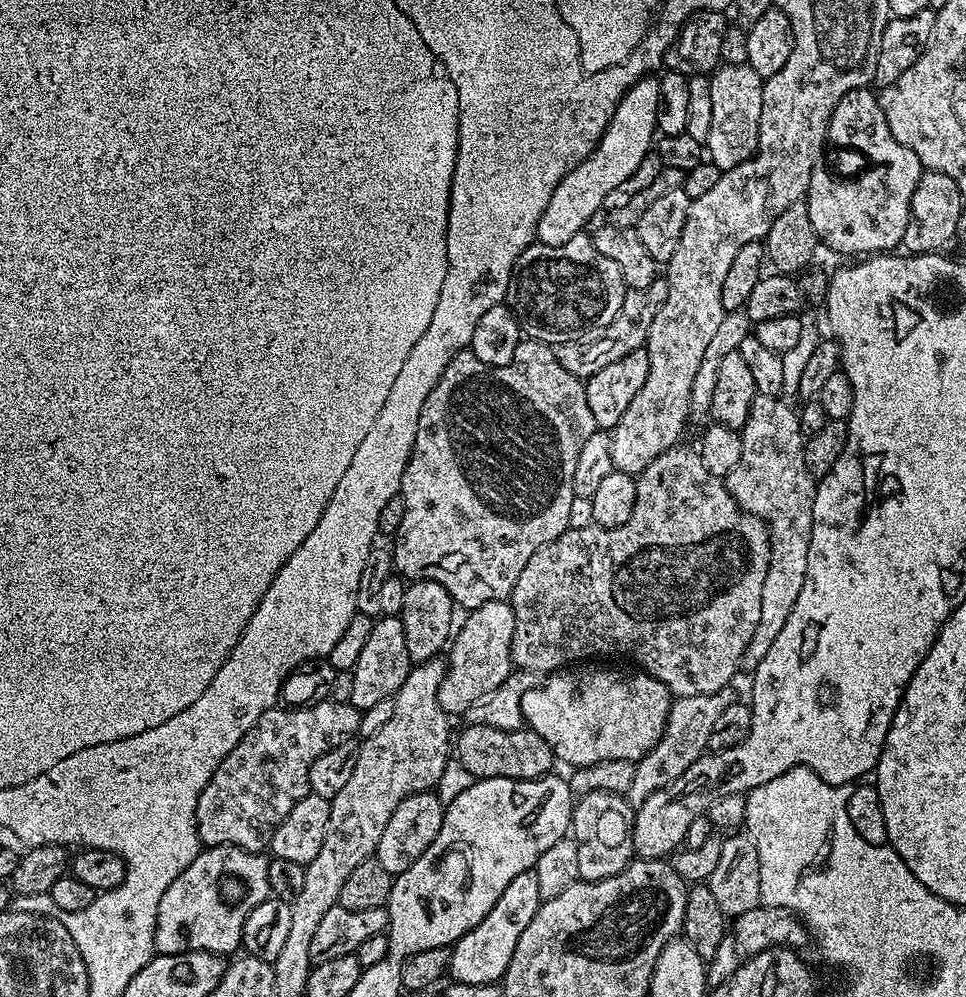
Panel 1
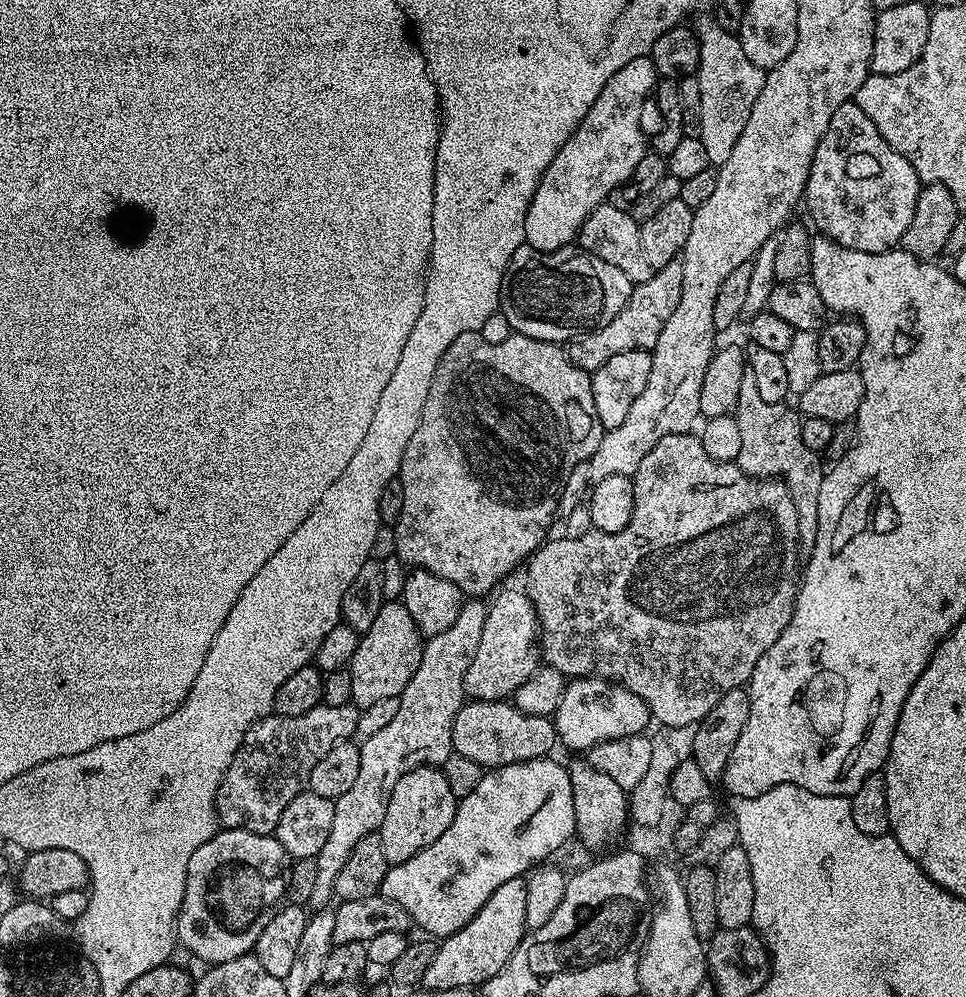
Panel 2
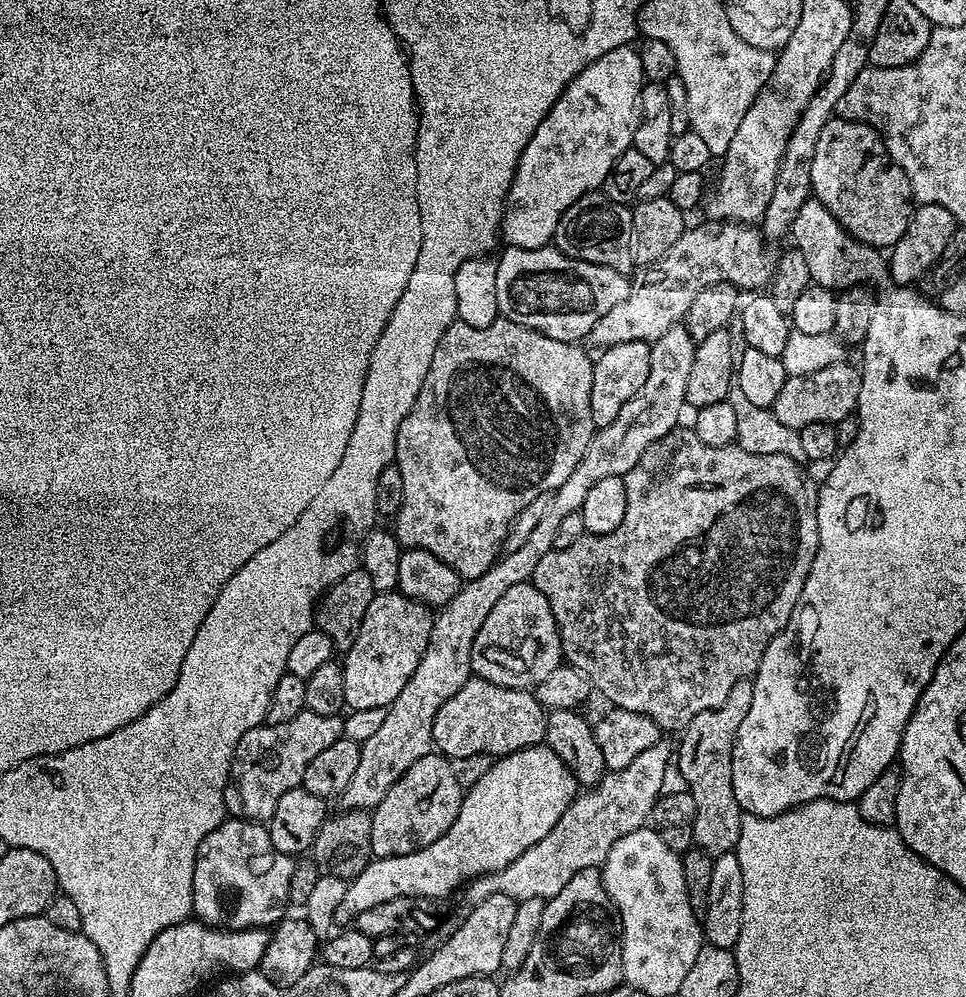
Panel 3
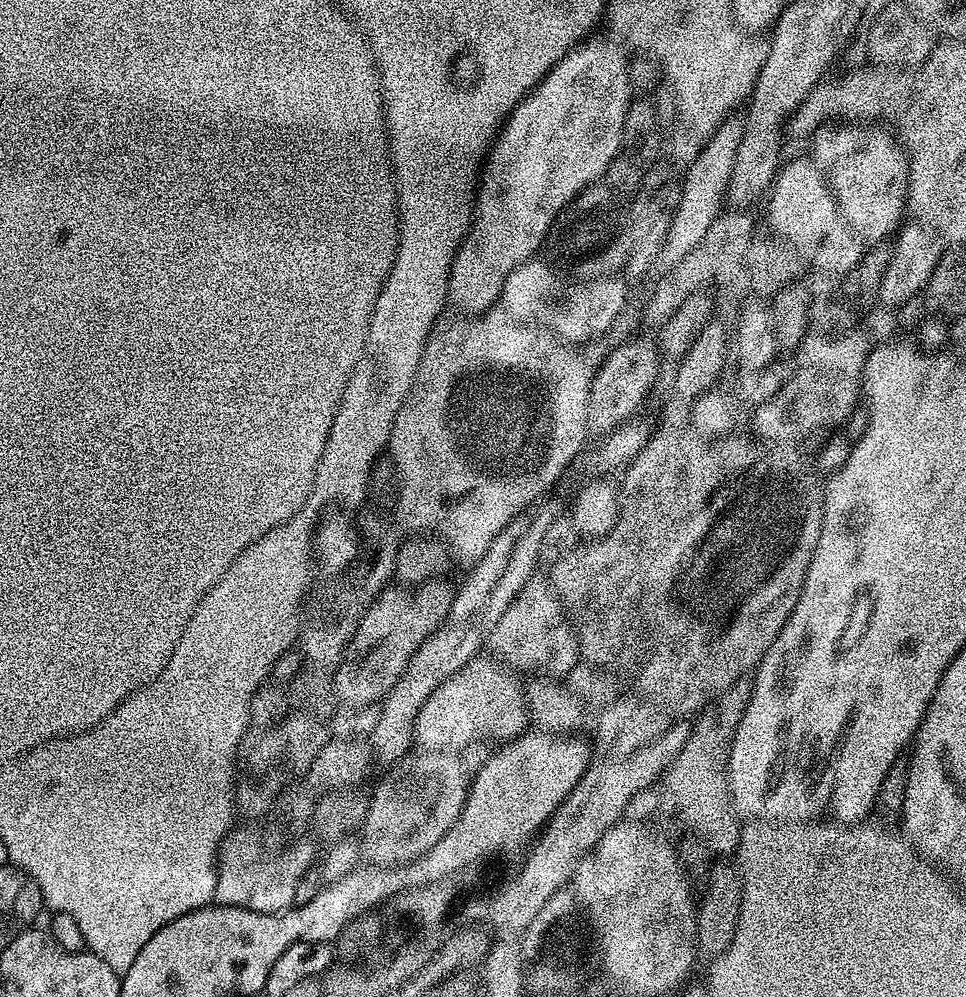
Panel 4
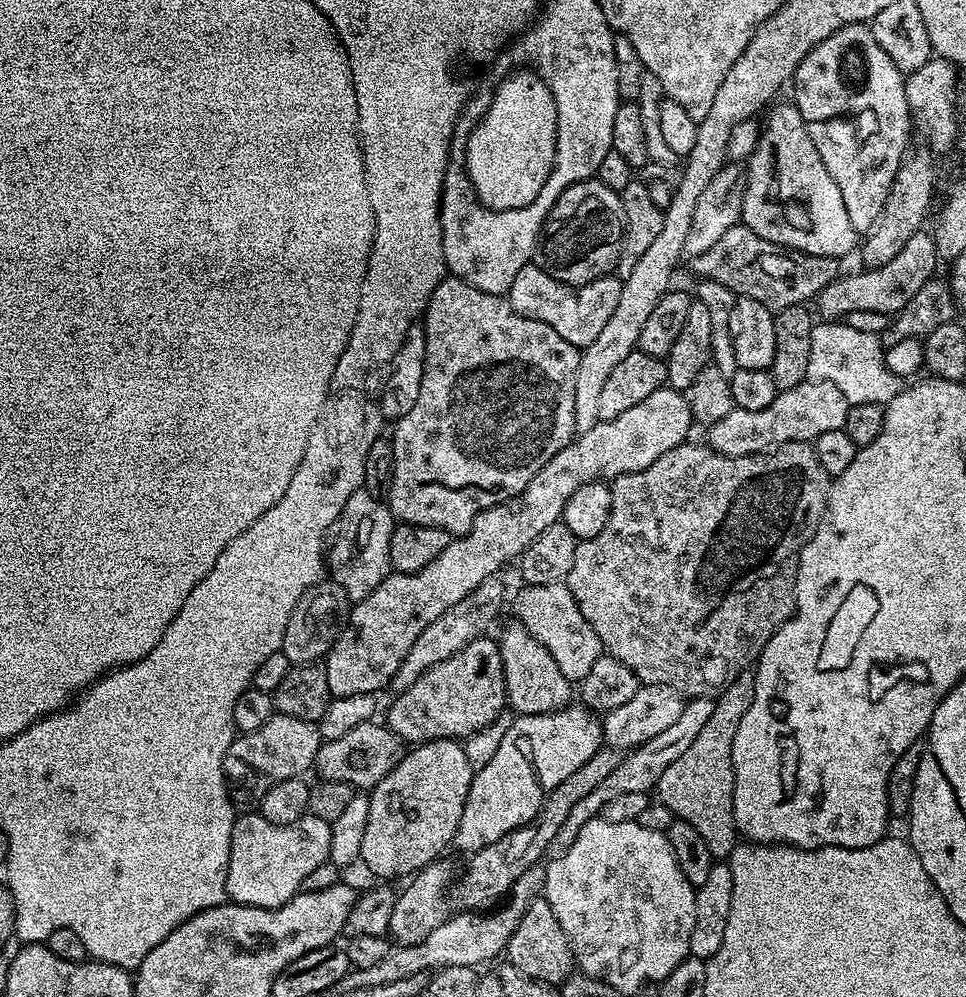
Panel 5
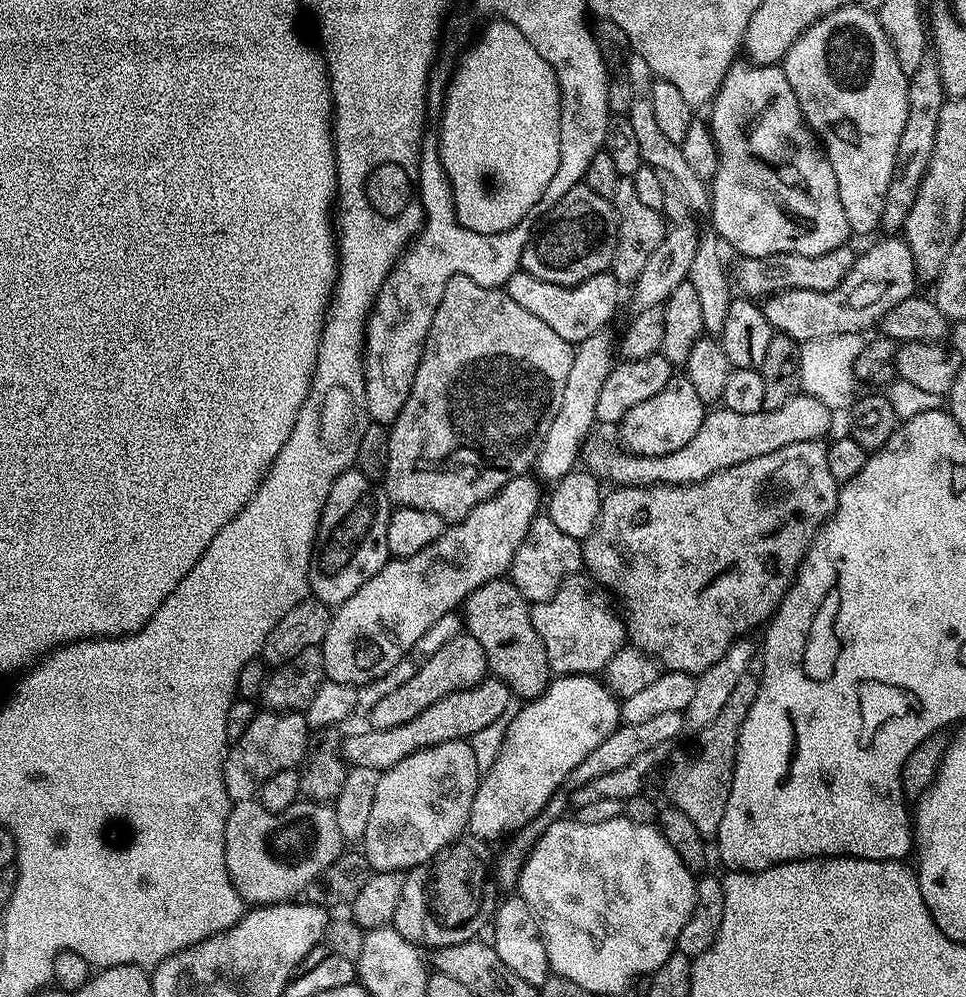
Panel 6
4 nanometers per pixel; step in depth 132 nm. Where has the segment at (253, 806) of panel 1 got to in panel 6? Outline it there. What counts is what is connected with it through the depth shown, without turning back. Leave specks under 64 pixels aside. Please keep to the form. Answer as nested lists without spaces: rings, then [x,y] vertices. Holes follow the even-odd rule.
[[[257,711],[254,722],[246,726],[246,734],[231,741],[228,751],[224,754],[224,781],[229,801],[251,800],[259,793],[266,778],[278,774],[278,770],[296,768],[308,753],[309,739],[308,718],[303,711]]]

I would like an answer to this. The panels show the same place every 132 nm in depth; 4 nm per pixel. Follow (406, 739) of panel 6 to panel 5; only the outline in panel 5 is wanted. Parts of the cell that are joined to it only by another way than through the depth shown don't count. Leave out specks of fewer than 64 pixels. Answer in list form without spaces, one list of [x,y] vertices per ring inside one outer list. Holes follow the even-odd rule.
[[[376,723],[354,726],[354,730],[342,734],[342,738],[323,741],[314,765],[314,772],[320,775],[317,777],[321,781],[349,784],[353,790],[371,790],[378,782],[382,782],[382,778],[386,778],[386,774],[390,774],[390,770],[398,766],[402,755],[402,744],[391,728],[383,723],[380,723],[381,725]]]

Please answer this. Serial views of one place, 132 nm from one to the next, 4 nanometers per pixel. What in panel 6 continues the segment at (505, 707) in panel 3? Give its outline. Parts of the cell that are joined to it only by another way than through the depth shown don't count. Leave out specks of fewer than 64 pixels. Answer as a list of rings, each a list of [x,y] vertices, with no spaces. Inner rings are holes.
[[[467,634],[455,636],[450,638],[450,642],[446,642],[446,646],[442,646],[442,650],[438,650],[435,654],[430,654],[430,658],[426,658],[426,662],[420,667],[418,674],[414,674],[414,678],[402,682],[402,686],[398,686],[398,690],[386,694],[386,698],[382,698],[382,702],[367,709],[366,716],[369,720],[367,723],[371,727],[382,730],[402,726],[406,722],[410,722],[410,718],[416,718],[418,714],[422,714],[422,710],[426,710],[426,706],[438,702],[438,698],[474,686],[488,675],[486,650],[482,650],[478,638]]]

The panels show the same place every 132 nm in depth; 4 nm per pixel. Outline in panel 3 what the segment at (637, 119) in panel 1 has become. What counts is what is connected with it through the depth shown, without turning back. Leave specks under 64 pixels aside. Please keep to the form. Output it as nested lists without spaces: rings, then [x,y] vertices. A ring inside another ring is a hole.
[[[625,46],[603,54],[562,90],[558,102],[554,102],[548,116],[542,118],[538,130],[528,136],[528,145],[516,167],[499,230],[507,247],[551,245],[562,214],[570,210],[578,198],[603,185],[614,162],[632,147],[634,113],[644,83],[639,51]]]

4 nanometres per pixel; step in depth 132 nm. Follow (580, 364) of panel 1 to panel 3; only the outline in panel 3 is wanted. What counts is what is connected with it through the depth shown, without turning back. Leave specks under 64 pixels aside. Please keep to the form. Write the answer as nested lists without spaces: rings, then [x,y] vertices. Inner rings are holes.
[[[724,222],[712,227],[716,228],[689,227],[682,234],[682,238],[678,238],[678,242],[674,242],[674,246],[666,250],[662,259],[641,267],[640,273],[637,271],[631,277],[626,298],[622,298],[622,302],[618,302],[618,306],[612,307],[605,316],[598,318],[598,322],[594,322],[594,330],[590,330],[586,338],[587,343],[597,344],[597,349],[603,350],[610,346],[618,346],[618,342],[651,342],[662,338],[662,334],[666,334],[670,326],[683,321],[684,316],[690,310],[690,302],[694,302],[694,298],[698,298],[698,294],[702,294],[706,286],[714,286],[723,280],[741,290],[763,289],[760,287],[763,284],[765,287],[771,281],[774,256],[768,253],[768,248],[764,245],[766,240],[761,229],[750,224],[735,222]]]

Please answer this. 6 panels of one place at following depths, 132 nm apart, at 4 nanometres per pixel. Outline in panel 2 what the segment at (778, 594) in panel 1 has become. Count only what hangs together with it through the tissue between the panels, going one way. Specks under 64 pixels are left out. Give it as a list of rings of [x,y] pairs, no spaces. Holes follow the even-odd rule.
[[[744,371],[734,413],[742,437],[742,450],[735,464],[748,476],[779,478],[787,483],[790,498],[794,498],[794,510],[798,510],[800,550],[810,554],[818,530],[818,490],[822,490],[826,468],[820,465],[821,457],[817,453],[806,450],[800,429],[801,417],[795,407],[788,407],[787,403],[765,402],[758,395],[758,386],[754,386],[754,374]]]

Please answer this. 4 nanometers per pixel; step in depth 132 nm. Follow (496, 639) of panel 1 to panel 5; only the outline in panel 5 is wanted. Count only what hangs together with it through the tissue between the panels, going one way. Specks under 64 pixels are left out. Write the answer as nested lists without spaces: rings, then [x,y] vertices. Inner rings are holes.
[[[567,583],[524,584],[521,589],[512,604],[515,619],[526,626],[526,630],[546,646],[546,650],[550,650],[554,662],[558,662],[558,670],[562,670],[568,680],[584,680],[594,662],[598,662],[602,649],[598,634],[594,634],[594,626],[582,618],[582,610],[578,610],[578,602],[574,602],[574,594],[570,594]]]

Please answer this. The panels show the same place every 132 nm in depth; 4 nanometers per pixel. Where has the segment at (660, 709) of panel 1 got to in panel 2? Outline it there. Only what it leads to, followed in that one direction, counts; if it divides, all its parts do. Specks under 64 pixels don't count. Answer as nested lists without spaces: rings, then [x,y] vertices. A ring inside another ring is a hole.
[[[577,676],[564,685],[554,723],[557,741],[573,748],[576,751],[573,753],[584,754],[598,742],[641,735],[644,727],[650,724],[650,717],[646,704],[618,682],[602,680],[598,676]]]

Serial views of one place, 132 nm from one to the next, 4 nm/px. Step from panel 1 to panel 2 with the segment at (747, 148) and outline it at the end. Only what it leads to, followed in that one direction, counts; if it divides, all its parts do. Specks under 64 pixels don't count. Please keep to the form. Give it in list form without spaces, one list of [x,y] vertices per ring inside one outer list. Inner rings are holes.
[[[701,15],[697,20],[700,21],[694,27],[694,39],[698,45],[700,64],[694,75],[700,99],[698,135],[702,146],[706,146],[709,165],[719,166],[726,162],[726,158],[730,158],[730,150],[734,150],[738,134],[746,130],[746,118],[750,118],[754,98],[758,98],[762,90],[766,72],[746,58],[739,35],[722,30],[722,26],[718,26],[711,15]]]

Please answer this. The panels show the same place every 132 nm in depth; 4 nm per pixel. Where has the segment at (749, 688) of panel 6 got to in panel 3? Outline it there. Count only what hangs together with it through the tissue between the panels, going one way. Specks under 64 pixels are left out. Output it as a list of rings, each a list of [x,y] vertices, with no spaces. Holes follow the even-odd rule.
[[[752,680],[734,682],[730,694],[722,706],[714,710],[702,710],[694,718],[686,731],[679,737],[678,751],[674,756],[675,767],[680,767],[683,787],[692,793],[696,813],[690,825],[695,847],[709,852],[713,858],[735,852],[740,837],[740,817],[738,798],[734,798],[732,785],[732,747],[736,745],[738,726],[746,718],[746,713],[754,702]]]

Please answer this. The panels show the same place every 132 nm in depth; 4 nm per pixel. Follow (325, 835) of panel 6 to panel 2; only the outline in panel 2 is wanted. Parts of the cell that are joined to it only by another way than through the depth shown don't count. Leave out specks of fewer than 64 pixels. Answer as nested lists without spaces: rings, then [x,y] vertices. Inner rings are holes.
[[[241,828],[217,831],[190,857],[184,901],[176,916],[177,945],[197,956],[204,966],[249,955],[258,934],[266,930],[266,922],[285,899],[289,867],[290,857],[275,835],[263,836]]]

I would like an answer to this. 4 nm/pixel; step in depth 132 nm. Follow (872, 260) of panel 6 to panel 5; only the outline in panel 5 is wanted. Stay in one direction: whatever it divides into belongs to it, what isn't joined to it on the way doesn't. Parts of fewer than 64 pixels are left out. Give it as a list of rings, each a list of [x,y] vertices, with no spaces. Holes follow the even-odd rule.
[[[921,230],[902,246],[902,251],[892,259],[877,268],[868,268],[864,272],[856,272],[853,276],[841,275],[830,286],[826,286],[820,292],[818,303],[820,312],[825,321],[836,322],[841,318],[847,318],[854,314],[854,310],[874,310],[885,314],[895,314],[900,312],[926,286],[928,280],[937,275],[936,242],[931,235],[927,236],[927,231]]]

